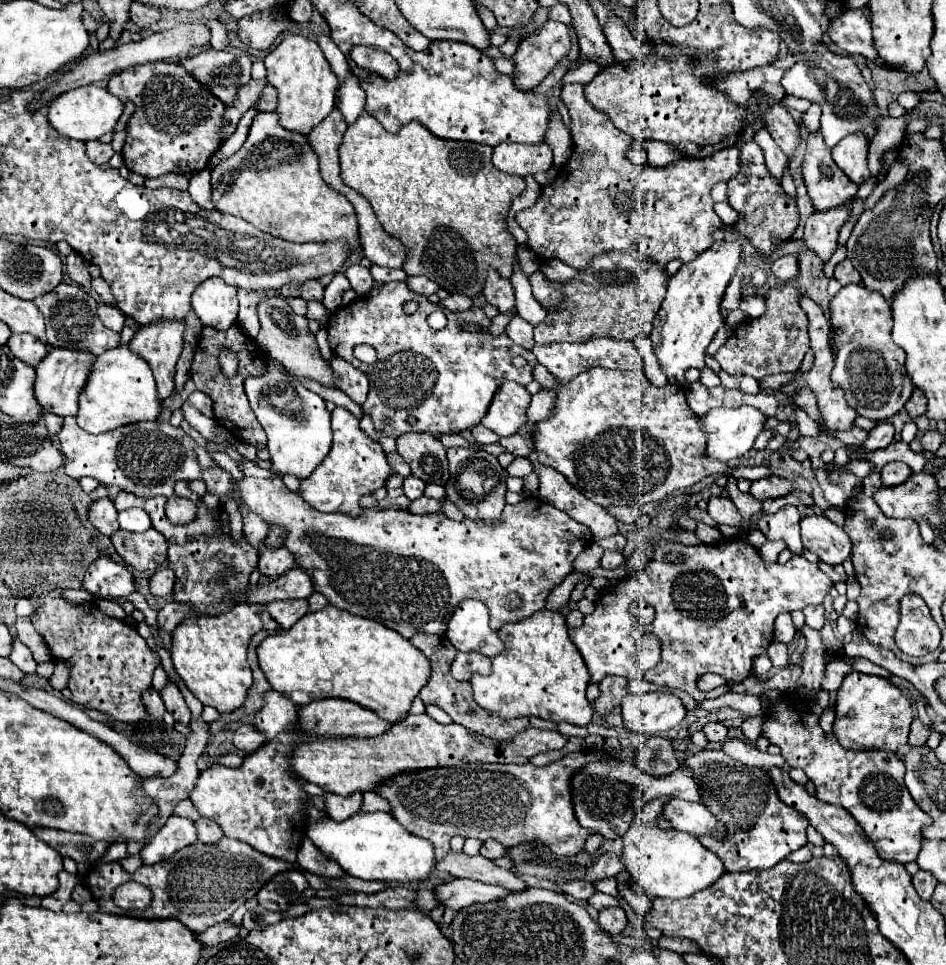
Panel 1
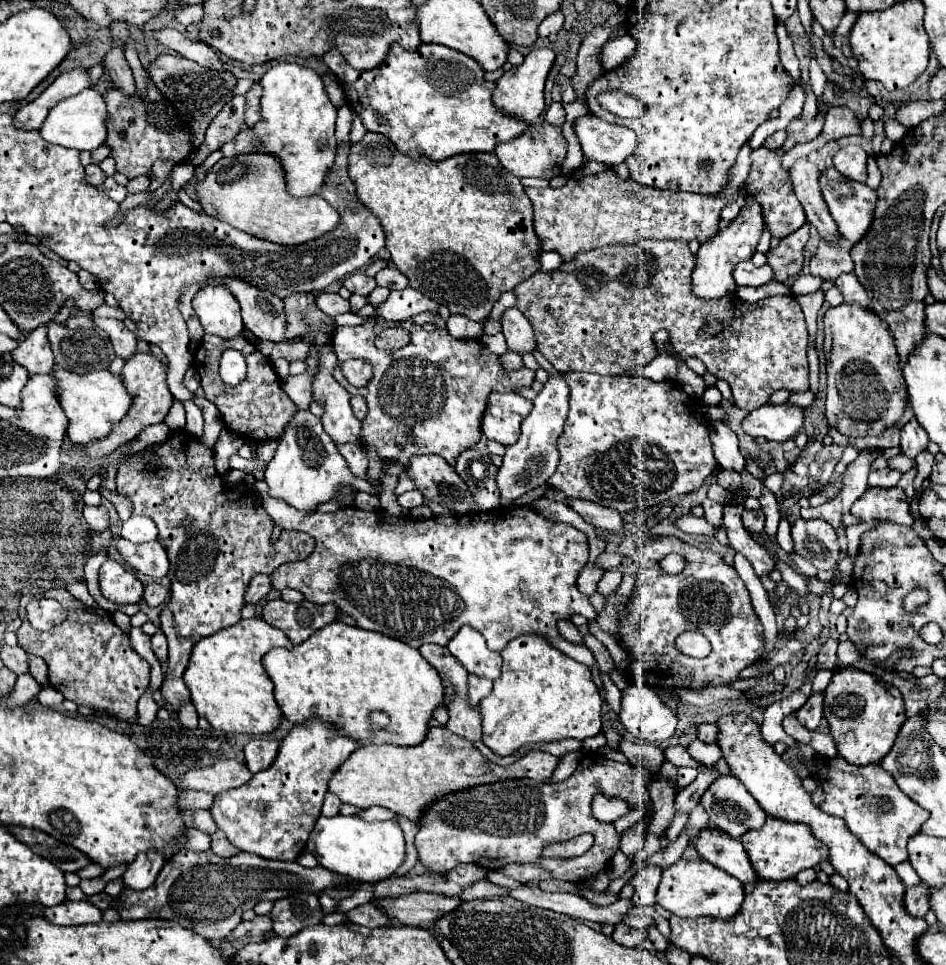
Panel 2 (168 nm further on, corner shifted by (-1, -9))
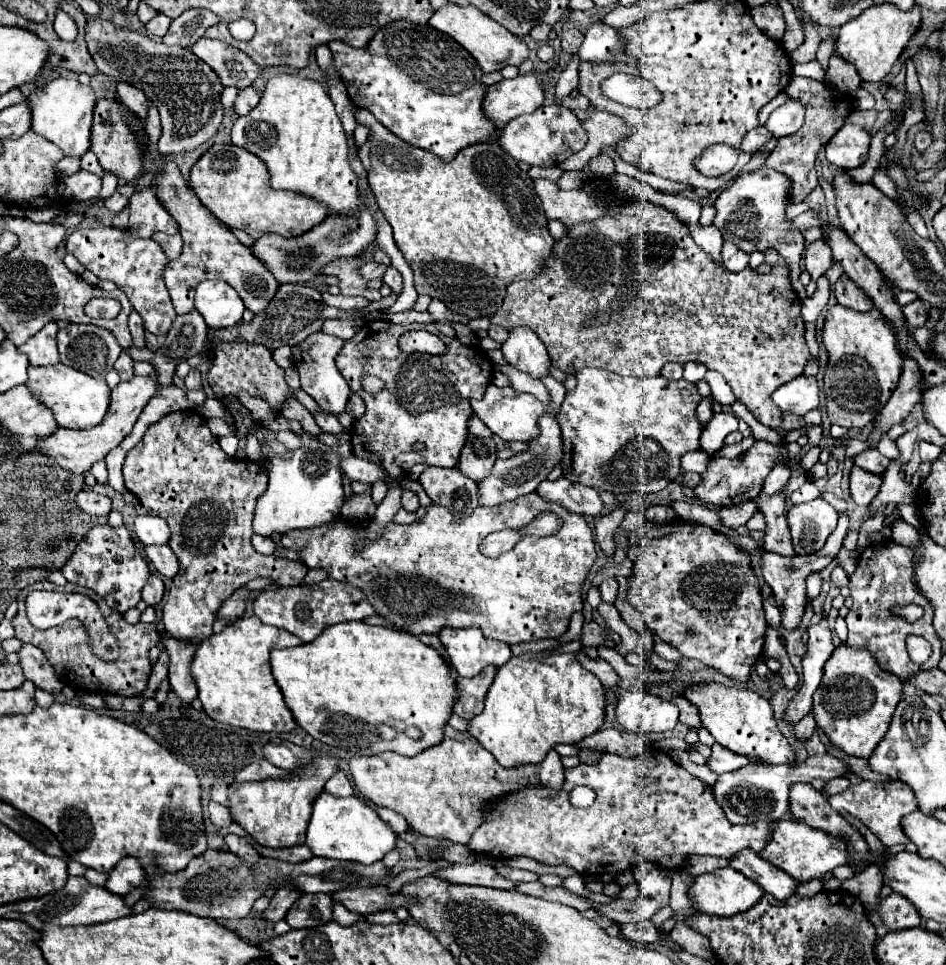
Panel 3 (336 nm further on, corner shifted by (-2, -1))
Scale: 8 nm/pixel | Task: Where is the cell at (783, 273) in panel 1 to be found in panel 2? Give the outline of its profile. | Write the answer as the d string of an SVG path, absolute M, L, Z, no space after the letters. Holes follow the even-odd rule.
M742 261L734 267L732 271L732 277L734 277L734 283L738 287L744 287L744 285L752 285L752 287L760 287L768 281L772 281L772 269L768 265L762 265L762 267L754 267L752 261Z

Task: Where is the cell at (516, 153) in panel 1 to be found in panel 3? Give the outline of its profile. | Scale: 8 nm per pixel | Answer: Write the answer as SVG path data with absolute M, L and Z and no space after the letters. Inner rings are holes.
M543 105L529 115L515 117L501 129L499 145L507 155L511 155L517 163L527 163L531 167L555 167L569 159L573 153L583 149L587 143L587 135L581 127L581 121L575 113L563 105Z

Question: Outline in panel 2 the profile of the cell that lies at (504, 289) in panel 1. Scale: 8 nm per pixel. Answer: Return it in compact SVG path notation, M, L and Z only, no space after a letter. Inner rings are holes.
M508 309L504 311L502 317L502 333L506 337L508 351L514 353L532 353L536 349L536 339L534 339L534 329L530 321L518 313L518 309Z

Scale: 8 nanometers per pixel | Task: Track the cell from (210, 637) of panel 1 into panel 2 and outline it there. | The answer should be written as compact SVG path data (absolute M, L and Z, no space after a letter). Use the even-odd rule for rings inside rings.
M260 619L240 621L198 641L184 671L184 681L198 715L208 719L214 729L222 731L248 735L266 735L276 731L282 721L282 711L274 701L274 685L262 665L262 657L274 647L292 649L294 645L282 631Z

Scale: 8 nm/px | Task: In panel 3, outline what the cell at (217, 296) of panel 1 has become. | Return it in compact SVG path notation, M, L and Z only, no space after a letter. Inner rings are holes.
M203 281L197 285L195 309L203 315L211 329L233 327L245 311L237 291L225 281Z

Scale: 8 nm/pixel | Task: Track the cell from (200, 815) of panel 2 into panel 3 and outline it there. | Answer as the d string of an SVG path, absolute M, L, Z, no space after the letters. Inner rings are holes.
M209 803L207 807L207 813L209 813L209 819L211 823L221 829L221 827L229 827L231 825L231 815L229 815L229 809L225 805L219 805L219 803Z

